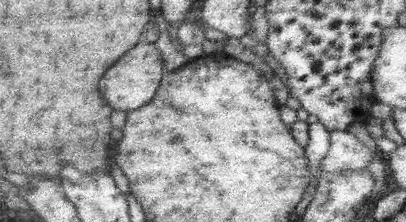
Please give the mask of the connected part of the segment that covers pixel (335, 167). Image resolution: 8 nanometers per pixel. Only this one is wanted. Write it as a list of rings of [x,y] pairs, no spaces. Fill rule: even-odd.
[[[335,131],[331,136],[331,147],[327,157],[322,161],[322,171],[324,173],[339,173],[345,170],[364,170],[372,164],[372,158],[381,156],[379,150],[371,152],[367,146],[363,146],[357,136],[349,134],[348,131]]]

